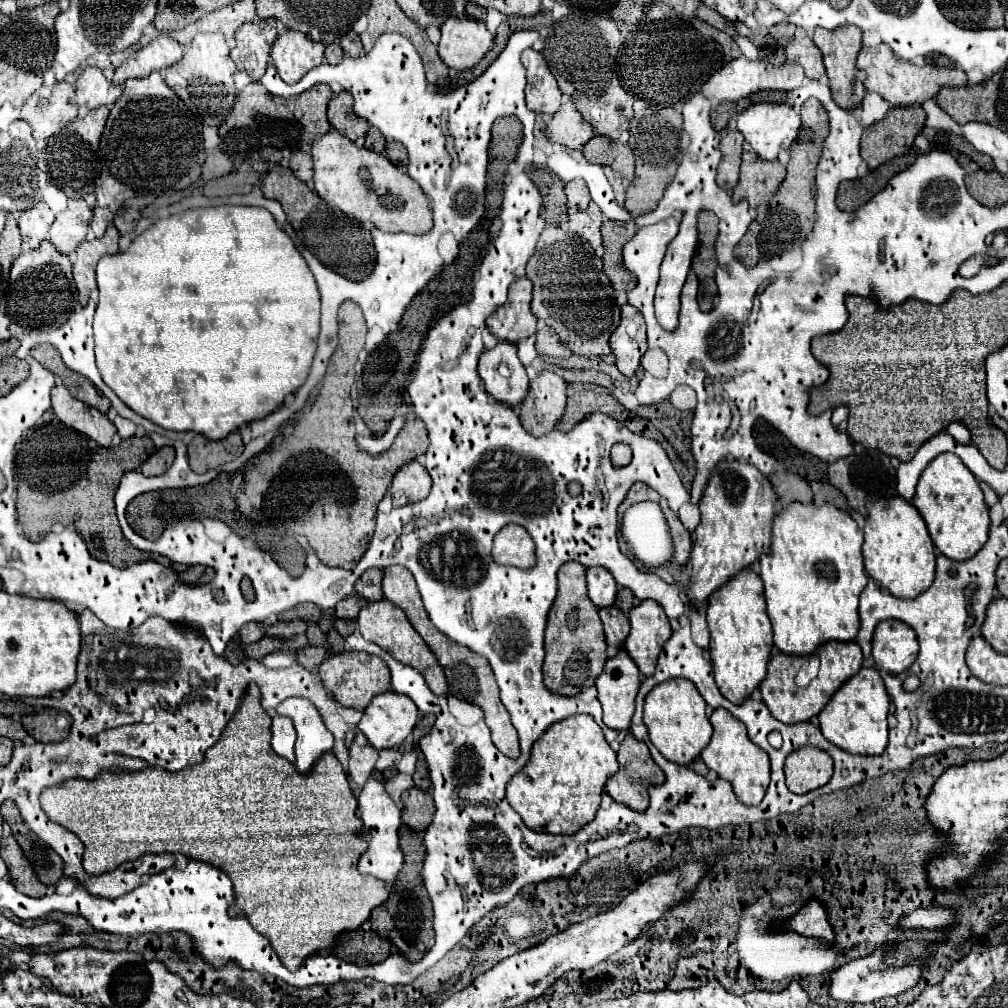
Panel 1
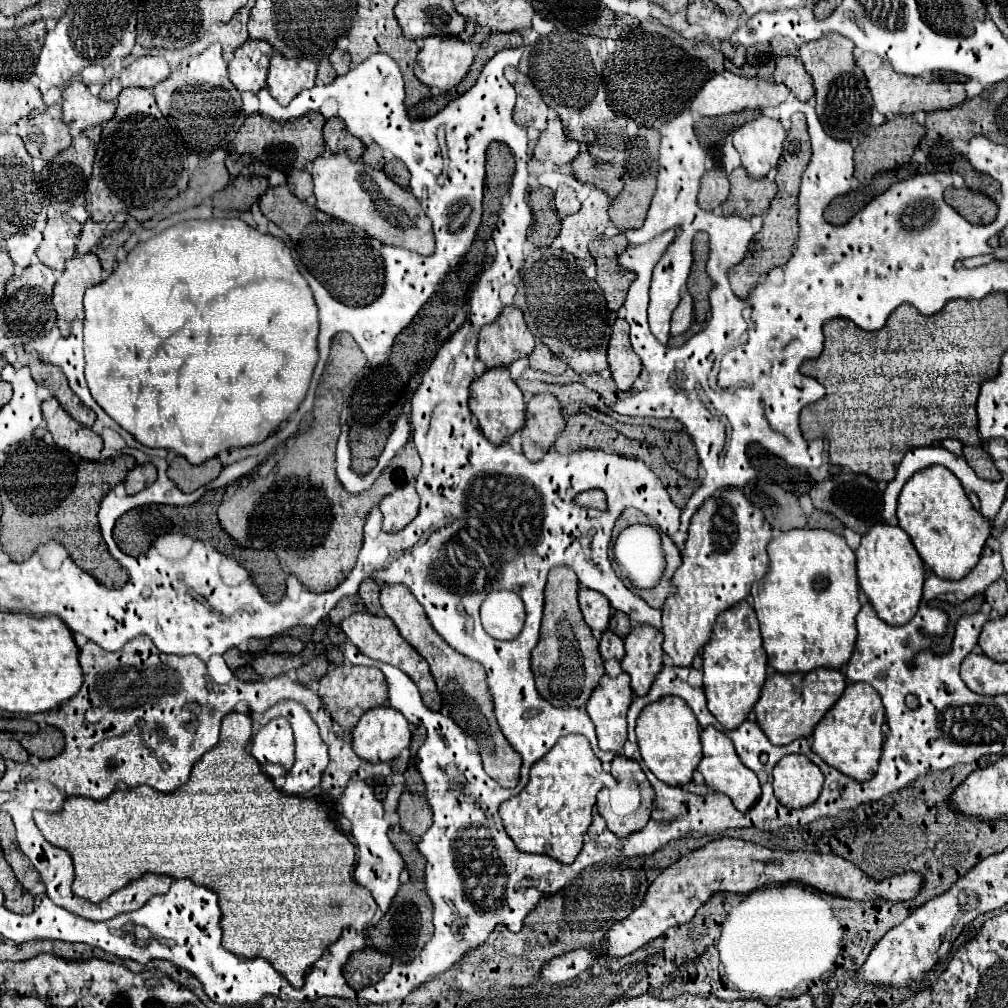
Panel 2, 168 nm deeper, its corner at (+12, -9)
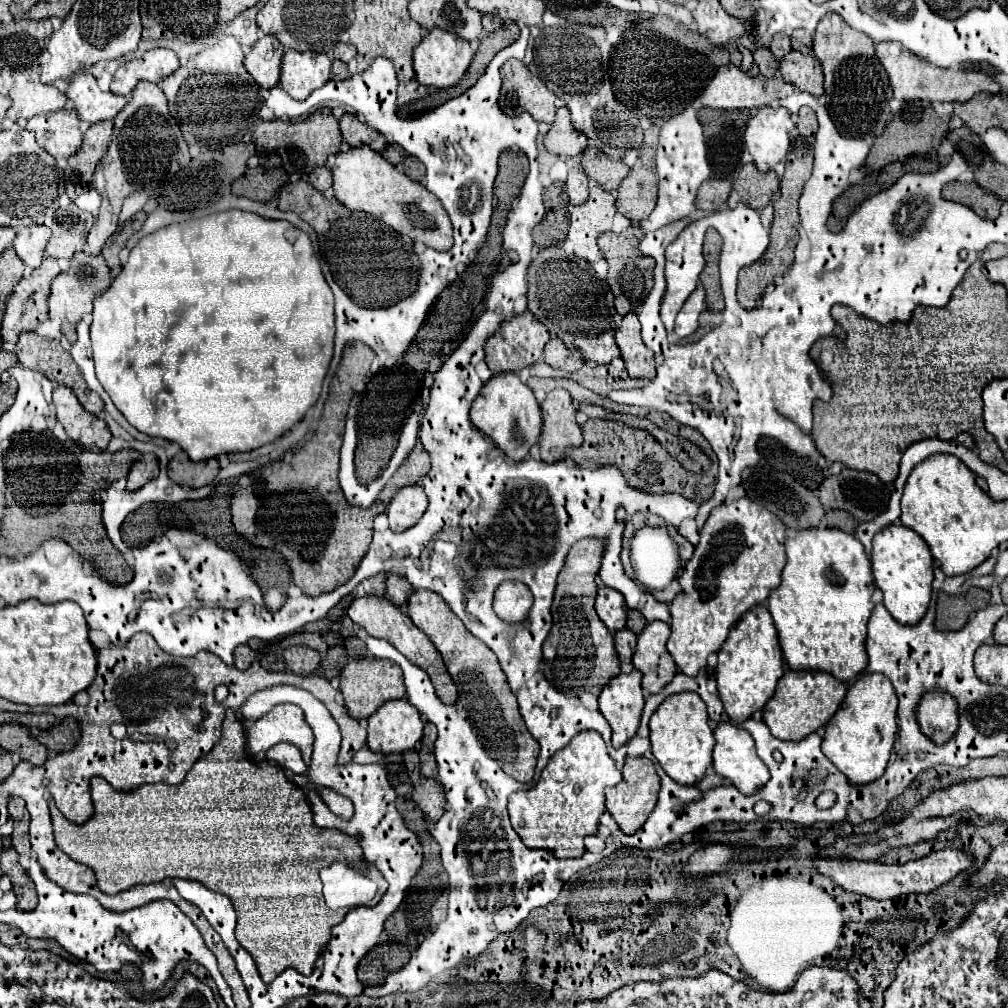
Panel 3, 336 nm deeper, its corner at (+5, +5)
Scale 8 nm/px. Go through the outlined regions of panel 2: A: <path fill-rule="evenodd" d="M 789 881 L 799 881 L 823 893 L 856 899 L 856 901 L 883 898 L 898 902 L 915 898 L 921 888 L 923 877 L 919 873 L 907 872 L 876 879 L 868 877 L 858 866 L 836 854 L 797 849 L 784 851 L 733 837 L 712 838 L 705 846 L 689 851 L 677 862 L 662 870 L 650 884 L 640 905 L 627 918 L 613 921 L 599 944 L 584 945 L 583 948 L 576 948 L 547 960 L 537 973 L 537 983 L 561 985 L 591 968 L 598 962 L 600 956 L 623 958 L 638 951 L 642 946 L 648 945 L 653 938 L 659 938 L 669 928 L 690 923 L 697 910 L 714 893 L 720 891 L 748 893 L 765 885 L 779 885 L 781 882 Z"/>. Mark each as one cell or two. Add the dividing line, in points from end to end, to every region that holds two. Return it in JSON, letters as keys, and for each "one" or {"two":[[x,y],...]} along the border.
{"A":"one"}

